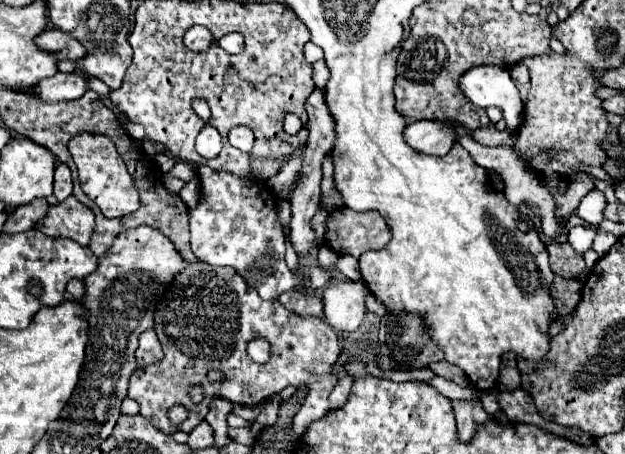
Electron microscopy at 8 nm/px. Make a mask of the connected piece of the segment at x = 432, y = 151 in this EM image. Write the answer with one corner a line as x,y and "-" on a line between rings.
416,121
416,131
410,125
406,127
404,137
414,151
434,157
444,157
458,141
454,127
440,121

